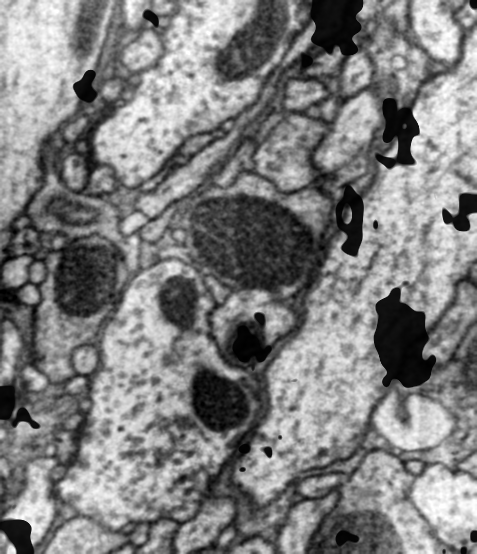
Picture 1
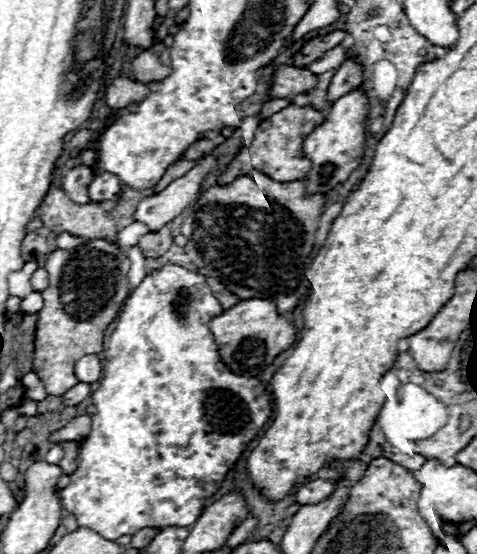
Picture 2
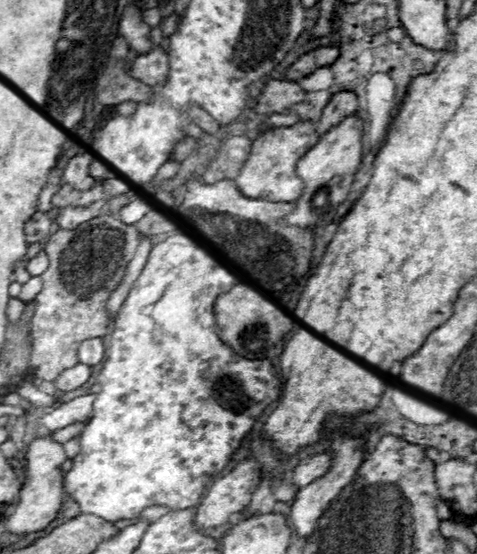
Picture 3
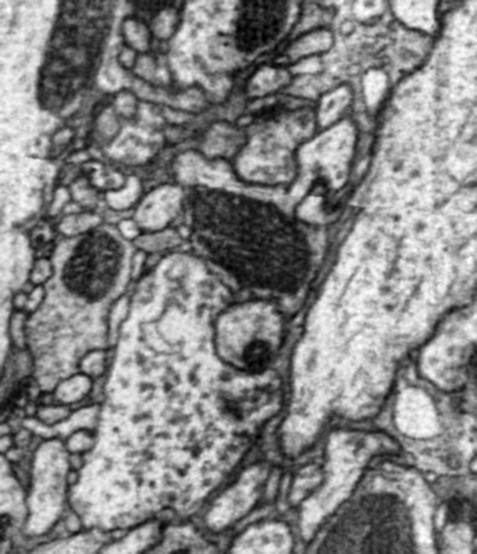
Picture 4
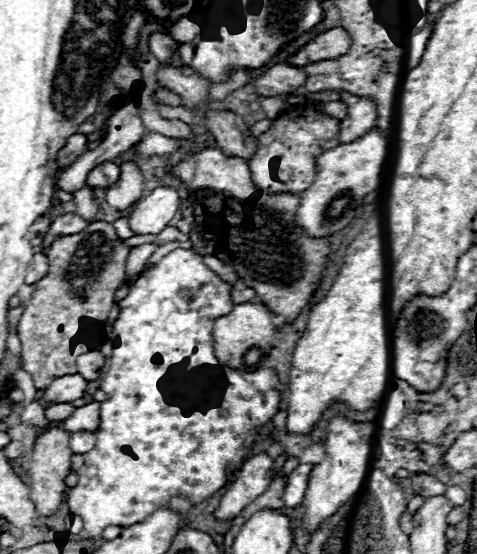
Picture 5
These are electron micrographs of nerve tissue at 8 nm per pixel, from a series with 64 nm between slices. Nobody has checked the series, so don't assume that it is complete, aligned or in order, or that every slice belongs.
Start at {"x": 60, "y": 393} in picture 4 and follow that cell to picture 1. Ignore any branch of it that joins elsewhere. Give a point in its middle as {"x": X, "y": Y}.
{"x": 78, "y": 384}

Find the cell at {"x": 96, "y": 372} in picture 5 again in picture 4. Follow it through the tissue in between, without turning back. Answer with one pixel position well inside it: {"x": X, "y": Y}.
{"x": 94, "y": 365}

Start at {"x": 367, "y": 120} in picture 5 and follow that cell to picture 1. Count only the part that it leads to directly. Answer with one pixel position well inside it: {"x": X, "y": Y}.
{"x": 358, "y": 74}

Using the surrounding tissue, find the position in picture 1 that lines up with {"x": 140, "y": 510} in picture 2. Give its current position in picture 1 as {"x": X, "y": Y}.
{"x": 136, "y": 502}

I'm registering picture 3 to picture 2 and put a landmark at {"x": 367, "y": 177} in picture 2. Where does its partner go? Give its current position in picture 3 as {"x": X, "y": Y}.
{"x": 364, "y": 195}

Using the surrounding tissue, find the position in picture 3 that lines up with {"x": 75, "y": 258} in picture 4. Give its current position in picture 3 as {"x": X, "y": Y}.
{"x": 72, "y": 248}

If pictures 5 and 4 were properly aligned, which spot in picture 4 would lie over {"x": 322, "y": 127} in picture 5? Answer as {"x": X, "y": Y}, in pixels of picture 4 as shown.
{"x": 298, "y": 123}

